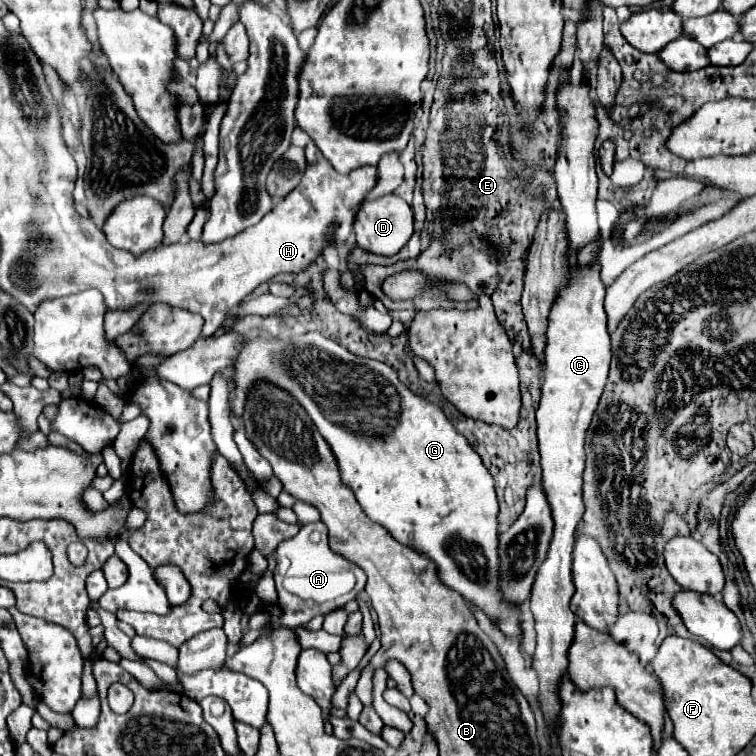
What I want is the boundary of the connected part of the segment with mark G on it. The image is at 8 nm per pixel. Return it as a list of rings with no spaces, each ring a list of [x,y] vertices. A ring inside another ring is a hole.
[[[255,331],[243,345],[239,355],[233,359],[233,383],[235,399],[231,401],[231,413],[239,419],[239,429],[235,429],[233,439],[239,447],[246,467],[257,479],[273,475],[269,462],[260,455],[244,430],[243,409],[247,401],[247,391],[257,385],[257,381],[267,381],[283,391],[287,391],[295,401],[307,411],[323,439],[329,443],[337,465],[339,475],[345,487],[349,487],[367,513],[379,525],[391,531],[391,535],[403,543],[419,549],[429,555],[439,569],[439,579],[463,595],[463,599],[473,601],[489,617],[493,617],[499,629],[507,635],[521,635],[519,629],[519,609],[503,605],[499,597],[499,577],[497,577],[497,497],[493,489],[493,477],[487,467],[481,463],[477,451],[469,441],[455,431],[445,413],[425,397],[407,389],[397,373],[373,359],[363,359],[349,353],[339,343],[323,337],[321,333],[303,333],[291,335],[287,339],[273,337],[269,333]],[[355,385],[367,385],[363,393],[355,391]]]

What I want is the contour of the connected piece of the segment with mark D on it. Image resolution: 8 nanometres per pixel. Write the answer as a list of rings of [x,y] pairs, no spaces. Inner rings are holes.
[[[385,195],[379,199],[367,199],[357,211],[355,217],[355,237],[357,245],[369,253],[393,257],[399,253],[413,235],[413,211],[411,207],[397,195]]]

